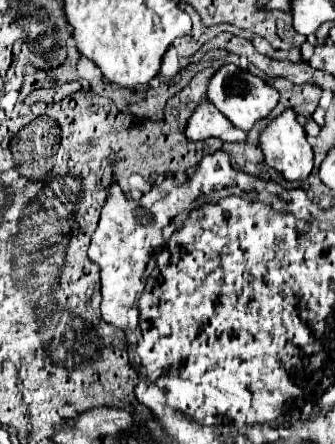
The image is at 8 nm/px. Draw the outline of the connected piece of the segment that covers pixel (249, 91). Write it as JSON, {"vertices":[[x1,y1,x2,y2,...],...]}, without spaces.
{"vertices":[[223,64,209,80,207,84,207,100,217,106,217,110,221,114,225,114,235,128,241,130,249,130,253,126,253,122,257,122,259,118,265,118,277,104,279,100,279,92,267,84,265,80,261,80,259,76,235,66,235,64]]}

